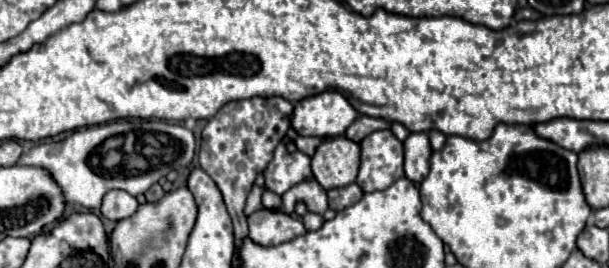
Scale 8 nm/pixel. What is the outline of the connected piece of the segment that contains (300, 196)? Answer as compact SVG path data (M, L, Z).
M304 181L290 188L282 195L282 205L279 208L280 212L291 214L292 208L295 207L298 201L306 203L308 211L324 215L324 211L328 209L328 197L326 191L316 183L316 181Z

